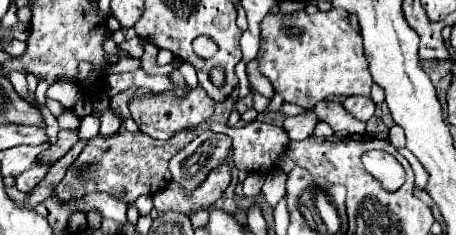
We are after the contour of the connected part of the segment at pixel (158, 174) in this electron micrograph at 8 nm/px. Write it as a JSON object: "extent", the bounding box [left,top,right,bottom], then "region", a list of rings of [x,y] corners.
{"extent":[55,130,195,204],"region":[[[193,130],[177,132],[169,140],[155,140],[149,138],[141,132],[131,134],[131,132],[117,132],[111,138],[95,136],[89,140],[87,148],[81,152],[81,156],[69,166],[65,178],[57,184],[55,192],[61,200],[73,200],[81,198],[89,192],[107,192],[115,198],[121,198],[125,204],[133,204],[137,196],[153,196],[157,190],[165,188],[171,178],[169,178],[169,158],[181,146],[187,146],[195,138]]]}

